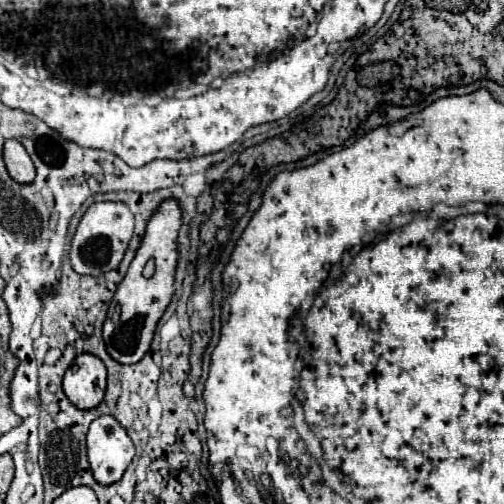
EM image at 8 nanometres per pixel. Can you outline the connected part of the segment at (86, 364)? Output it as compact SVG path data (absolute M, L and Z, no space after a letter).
M81 354L63 378L63 392L79 410L97 408L105 396L107 370L93 354Z

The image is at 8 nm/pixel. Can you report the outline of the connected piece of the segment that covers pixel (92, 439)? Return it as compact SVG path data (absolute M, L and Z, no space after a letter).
M99 416L87 432L87 458L95 480L101 486L123 478L135 456L135 448L123 426L113 416Z

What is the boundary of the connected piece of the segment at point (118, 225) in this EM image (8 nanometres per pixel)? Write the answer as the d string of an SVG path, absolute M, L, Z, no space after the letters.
M121 202L91 204L87 212L83 214L77 226L77 232L73 236L73 242L71 242L69 260L71 260L73 270L83 276L97 276L97 274L115 270L125 256L131 236L133 236L133 214L125 204Z

